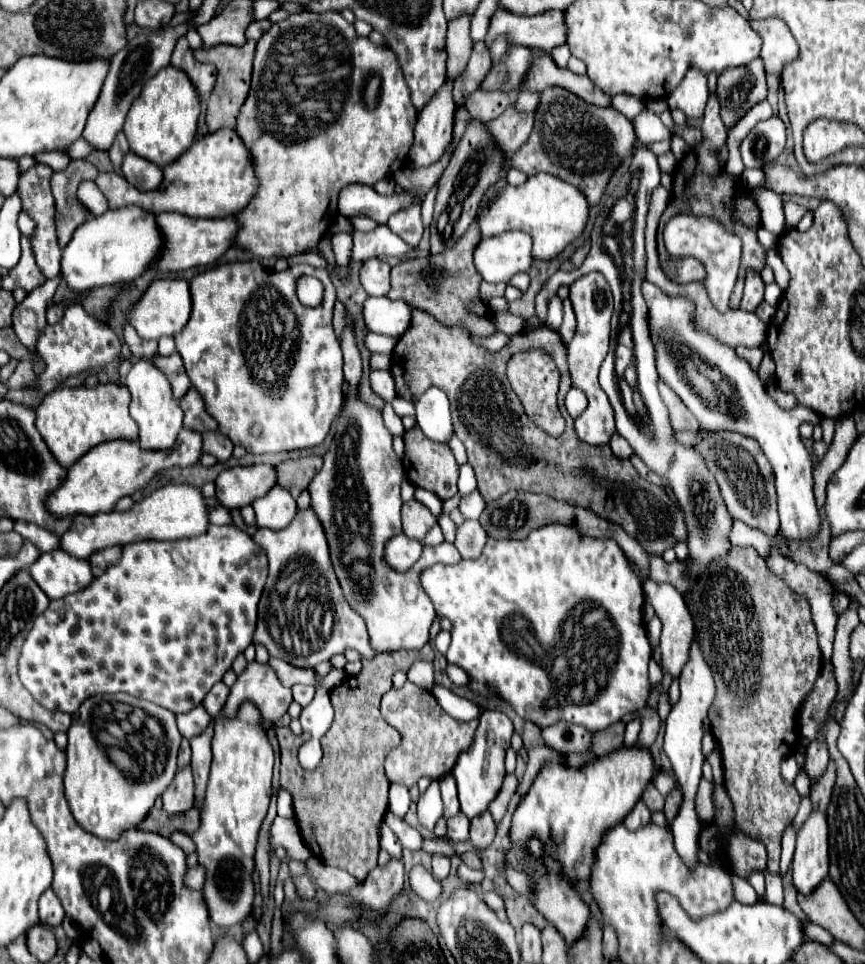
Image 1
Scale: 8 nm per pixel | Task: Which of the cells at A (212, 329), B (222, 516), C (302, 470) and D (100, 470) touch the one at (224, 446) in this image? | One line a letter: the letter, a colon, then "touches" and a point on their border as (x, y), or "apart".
A: touches (226, 437)
B: apart
C: apart
D: touches (201, 443)

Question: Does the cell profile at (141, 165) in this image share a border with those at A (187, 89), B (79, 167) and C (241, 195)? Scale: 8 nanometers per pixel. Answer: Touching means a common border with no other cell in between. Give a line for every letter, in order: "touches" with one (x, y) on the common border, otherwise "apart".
A: touches (146, 159)
B: apart
C: touches (137, 187)

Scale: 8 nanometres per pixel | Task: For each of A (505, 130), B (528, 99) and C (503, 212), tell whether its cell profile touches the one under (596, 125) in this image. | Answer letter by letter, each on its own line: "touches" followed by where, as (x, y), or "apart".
A: touches (528, 138)
B: touches (539, 100)
C: touches (565, 182)

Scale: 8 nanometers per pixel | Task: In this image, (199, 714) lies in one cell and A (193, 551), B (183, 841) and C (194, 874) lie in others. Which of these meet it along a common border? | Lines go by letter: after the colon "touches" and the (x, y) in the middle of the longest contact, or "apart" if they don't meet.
A: touches (188, 710)
B: apart
C: apart

